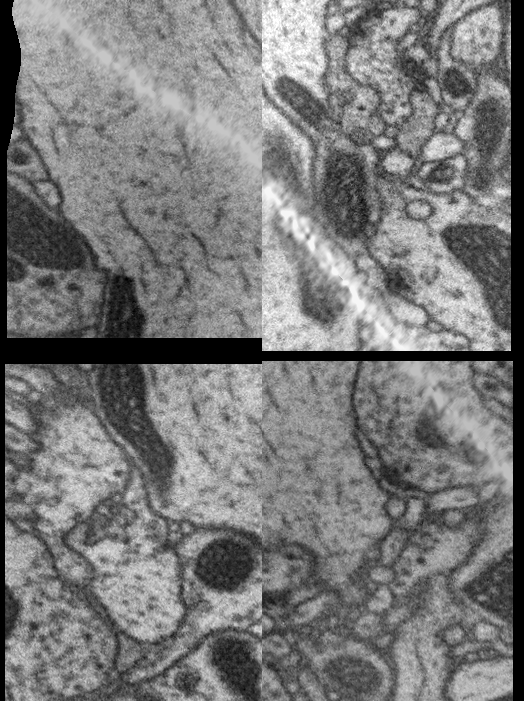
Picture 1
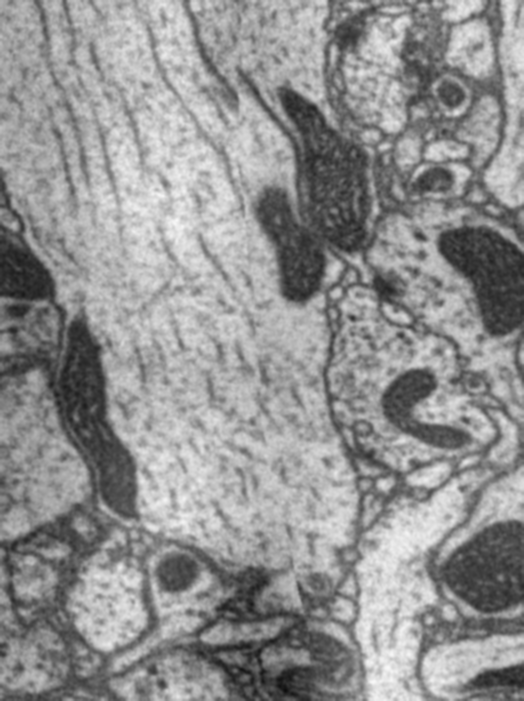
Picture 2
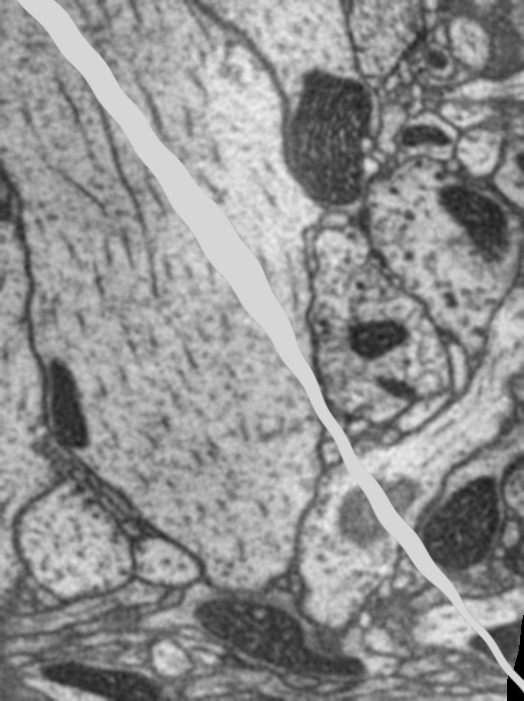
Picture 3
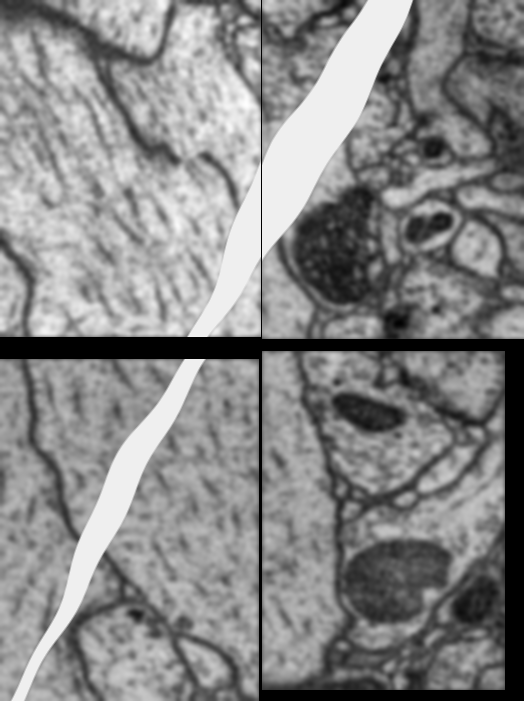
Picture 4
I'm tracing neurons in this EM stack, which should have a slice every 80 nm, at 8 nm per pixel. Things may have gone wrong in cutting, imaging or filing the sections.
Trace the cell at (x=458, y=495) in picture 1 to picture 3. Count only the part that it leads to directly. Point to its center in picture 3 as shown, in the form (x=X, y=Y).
(x=422, y=411)

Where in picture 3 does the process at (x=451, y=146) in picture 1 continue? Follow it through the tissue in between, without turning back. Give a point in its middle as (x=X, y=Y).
(x=466, y=116)

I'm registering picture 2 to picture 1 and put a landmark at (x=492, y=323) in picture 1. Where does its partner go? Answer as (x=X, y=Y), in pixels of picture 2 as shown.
(x=480, y=329)

